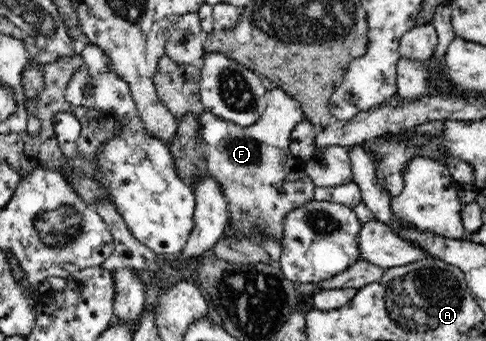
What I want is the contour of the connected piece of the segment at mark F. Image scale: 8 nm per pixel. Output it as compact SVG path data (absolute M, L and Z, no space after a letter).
M277 86L267 91L265 97L267 98L266 111L256 123L248 127L240 127L213 113L204 112L199 117L200 135L203 139L202 149L204 149L207 169L212 178L216 178L216 183L220 184L222 194L226 198L229 223L238 230L242 230L242 234L252 241L254 238L265 240L268 236L272 236L281 245L284 216L292 209L314 200L315 188L305 172L306 160L292 155L292 150L289 148L292 129L304 119L300 102Z

